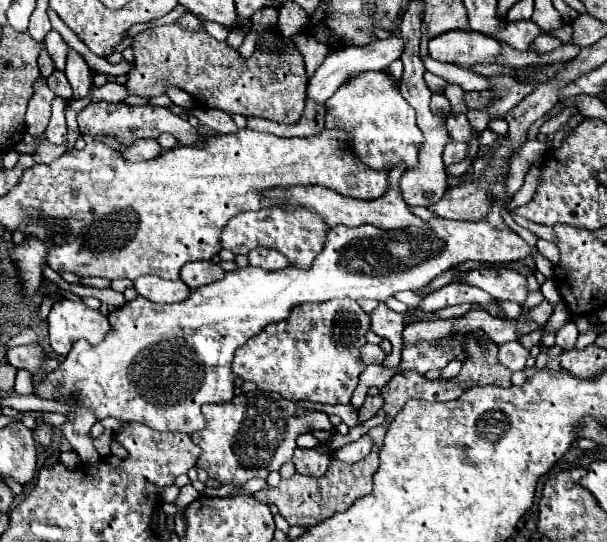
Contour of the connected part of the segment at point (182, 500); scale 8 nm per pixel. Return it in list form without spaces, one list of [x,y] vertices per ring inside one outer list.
[[[191,483],[180,489],[179,496],[177,497],[175,504],[180,511],[186,508],[192,501],[200,498],[200,493],[192,486]]]

